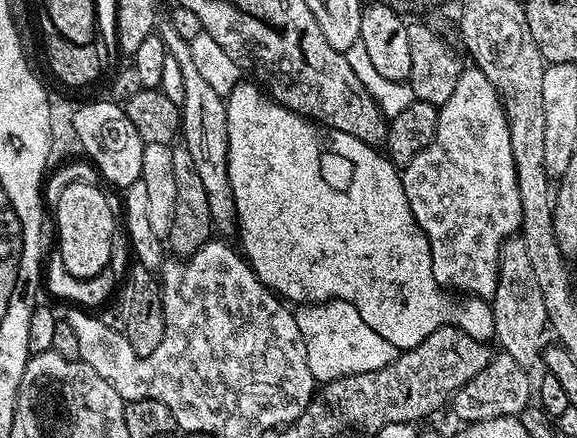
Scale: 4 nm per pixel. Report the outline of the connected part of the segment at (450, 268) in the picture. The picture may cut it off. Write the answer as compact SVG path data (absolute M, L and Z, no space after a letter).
M474 66L464 67L459 73L457 78L457 86L453 89L453 94L449 98L449 102L438 105L439 117L437 118L437 134L433 138L433 142L425 150L421 150L421 154L417 154L417 158L413 158L413 162L409 162L406 168L402 169L401 175L403 177L403 189L405 190L405 198L409 202L409 210L413 214L416 224L419 229L427 236L427 241L431 243L431 261L433 262L433 278L442 286L444 289L452 290L456 288L457 291L463 292L459 294L466 294L471 298L478 298L480 300L490 301L494 291L497 289L497 278L498 278L498 264L499 264L499 250L502 247L505 240L508 237L514 237L516 233L520 231L523 222L523 211L521 210L521 194L519 193L519 179L515 173L515 159L513 158L513 148L511 146L511 139L509 138L509 126L507 125L507 116L503 113L503 102L499 99L499 94L496 92L495 87L489 82L489 78L485 78L485 74L481 74L481 70Z

